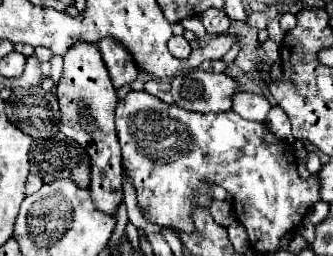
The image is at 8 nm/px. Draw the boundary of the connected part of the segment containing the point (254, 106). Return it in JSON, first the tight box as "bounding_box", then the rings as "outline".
{"bounding_box":[232,92,270,122],"outline":[[[240,92],[234,98],[232,110],[236,114],[240,114],[246,120],[252,122],[264,122],[266,114],[270,110],[270,102],[266,100],[266,96],[258,96],[258,94],[250,94],[250,92]]]}

